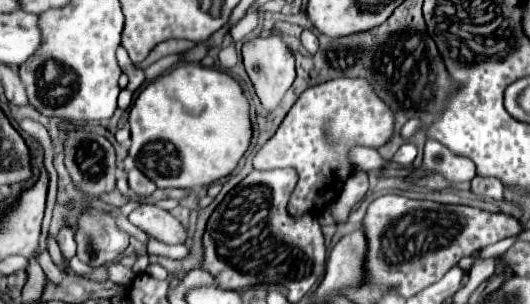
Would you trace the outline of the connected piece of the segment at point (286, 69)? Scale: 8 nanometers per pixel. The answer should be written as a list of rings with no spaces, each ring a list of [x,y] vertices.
[[[272,35],[272,37],[256,37],[248,43],[244,43],[242,47],[242,57],[244,57],[244,67],[246,67],[246,73],[256,89],[256,95],[262,103],[262,107],[266,111],[274,111],[284,93],[290,89],[290,85],[294,83],[296,79],[296,69],[294,69],[294,57],[290,53],[290,49],[284,45],[284,41],[278,37],[278,35]]]

